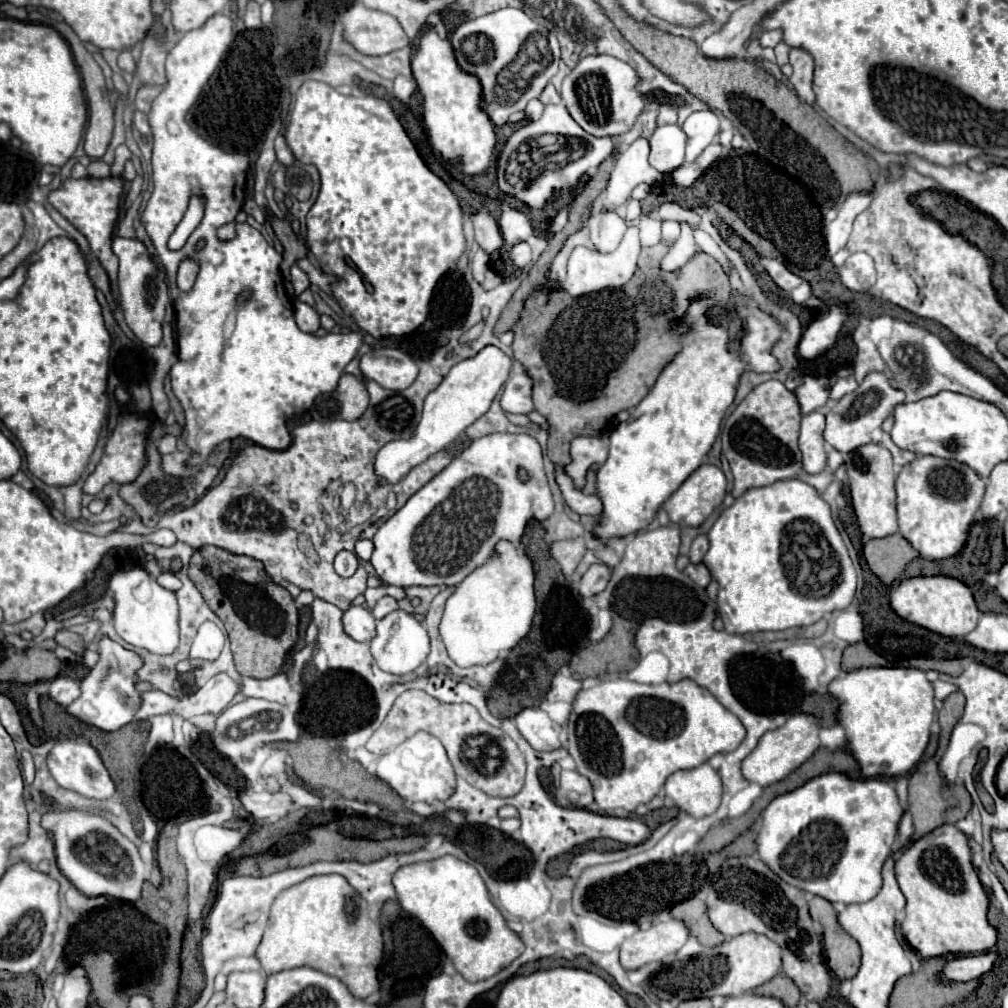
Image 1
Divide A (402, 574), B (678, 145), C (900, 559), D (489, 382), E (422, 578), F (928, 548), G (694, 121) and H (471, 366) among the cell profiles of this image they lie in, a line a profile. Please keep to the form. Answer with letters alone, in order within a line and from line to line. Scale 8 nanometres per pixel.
A E
B
C
D H
F
G

